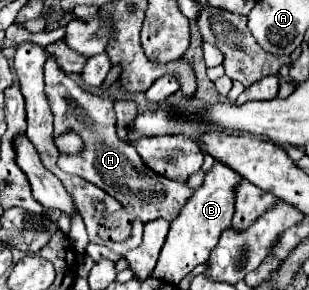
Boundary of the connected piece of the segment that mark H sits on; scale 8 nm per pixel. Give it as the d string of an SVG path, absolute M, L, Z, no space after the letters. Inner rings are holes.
M48 56L44 66L46 76L46 96L50 100L50 108L54 114L54 136L62 136L62 132L78 132L86 144L86 152L78 152L78 156L66 156L64 152L58 154L58 168L68 174L76 174L92 184L96 184L102 190L110 190L114 198L124 206L124 212L114 212L106 220L100 222L98 236L102 240L110 242L122 242L128 240L132 222L138 218L144 224L150 220L164 218L172 222L182 206L186 204L186 198L194 194L194 190L186 182L174 182L166 180L164 176L154 174L154 170L146 168L142 158L138 156L136 148L122 142L116 136L116 116L114 116L114 102L110 98L94 96L80 88L74 80L70 80L68 74L64 74L56 60ZM162 196L164 200L158 200ZM134 198L142 198L142 204L136 204Z

